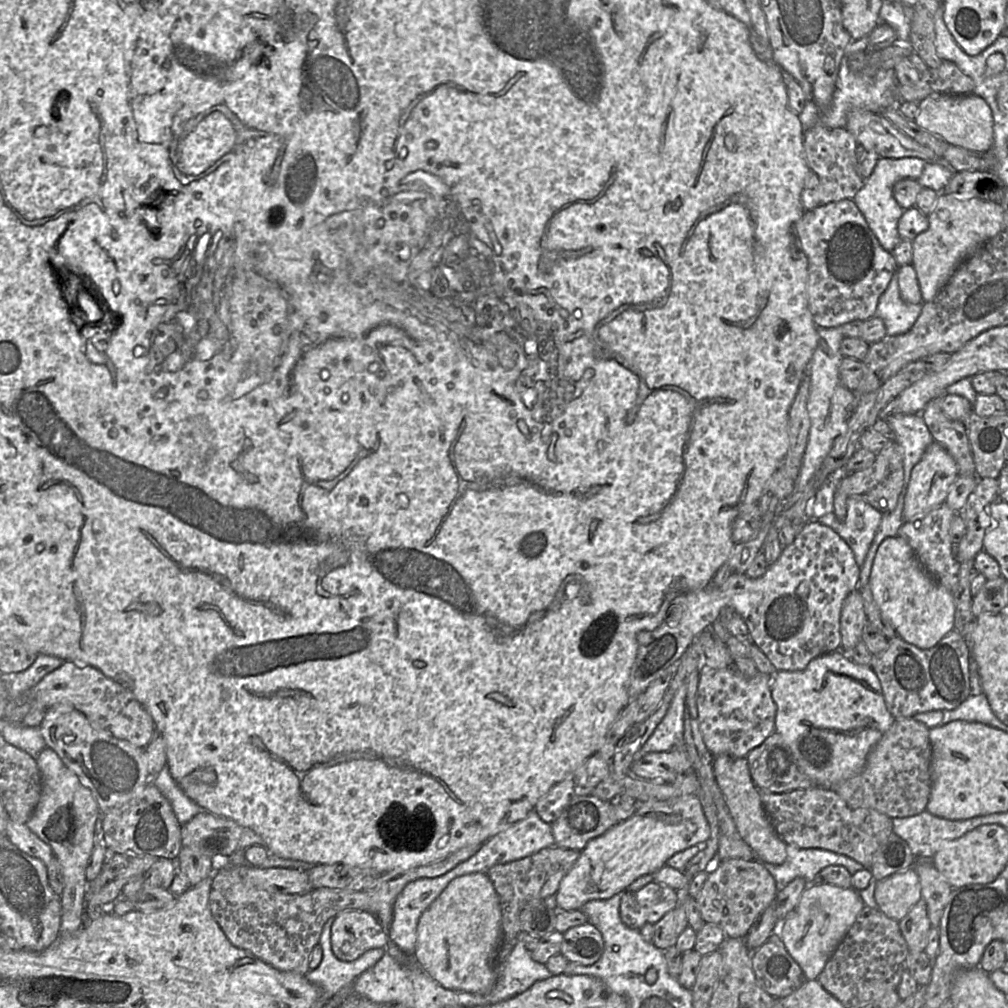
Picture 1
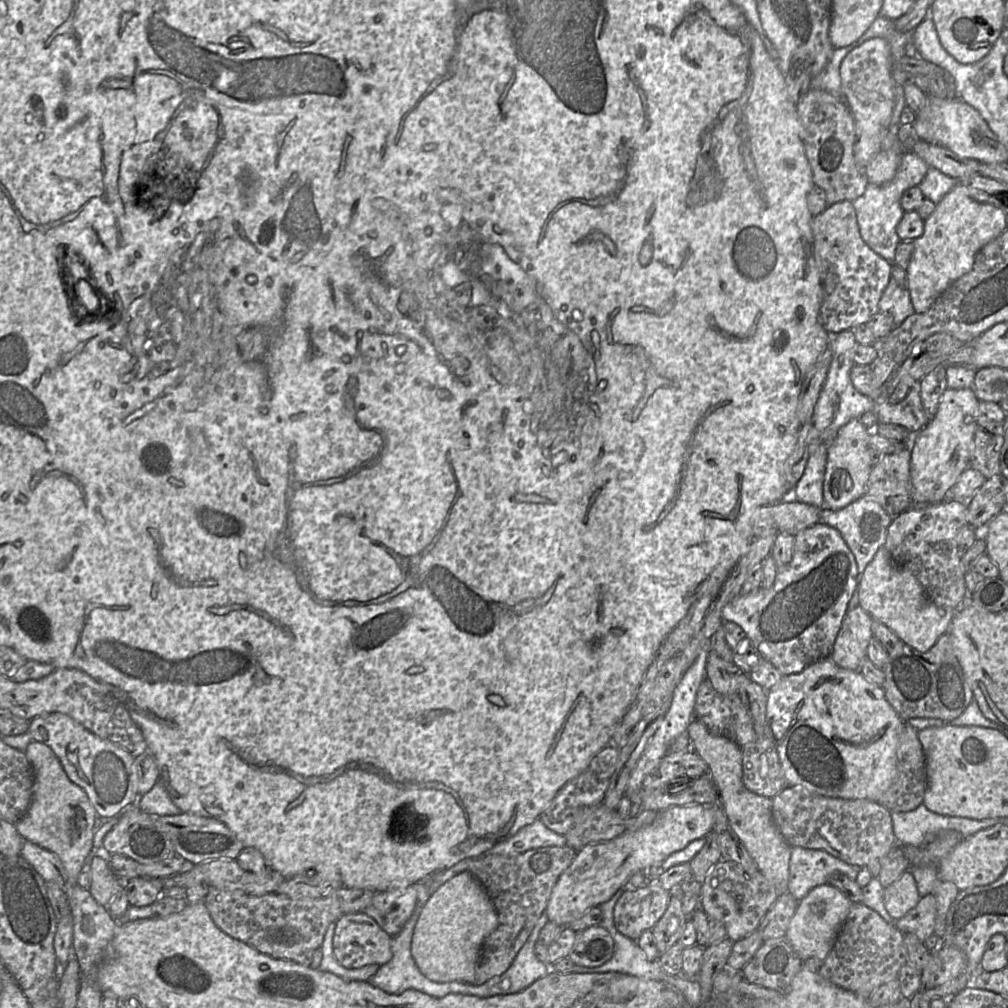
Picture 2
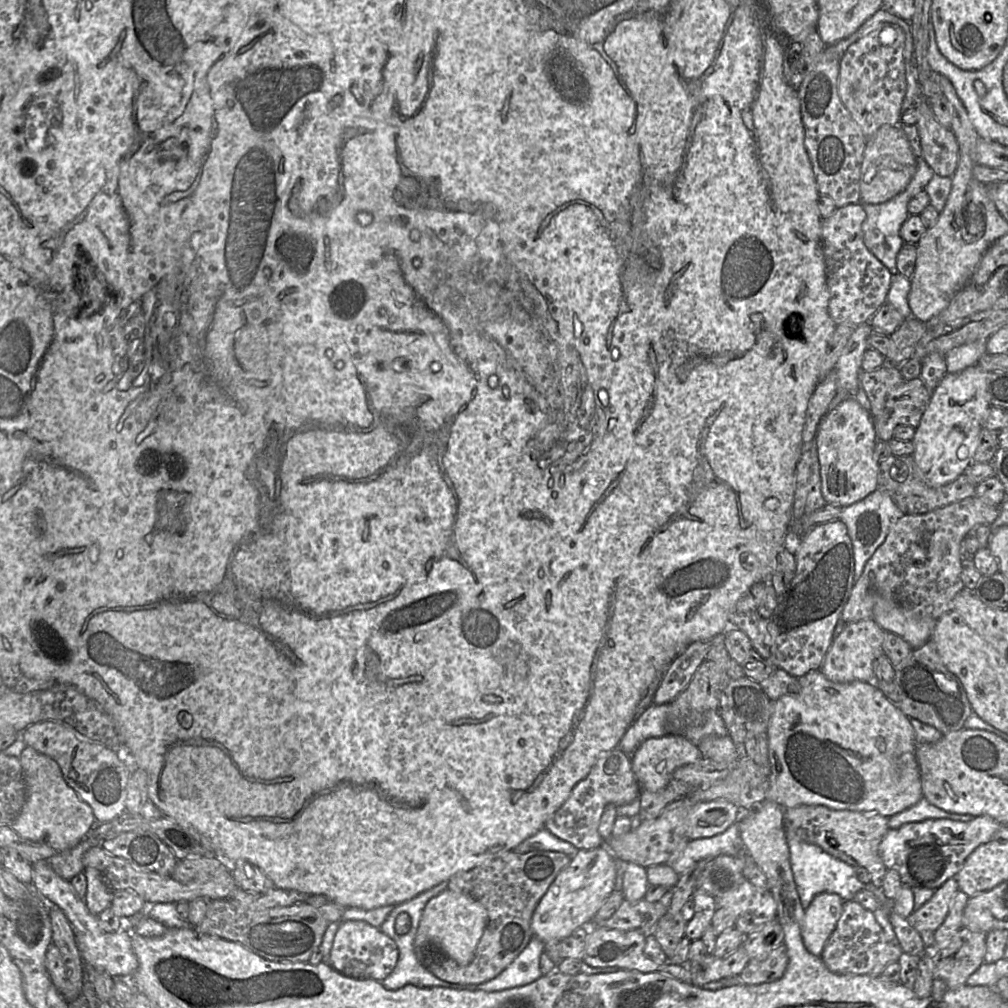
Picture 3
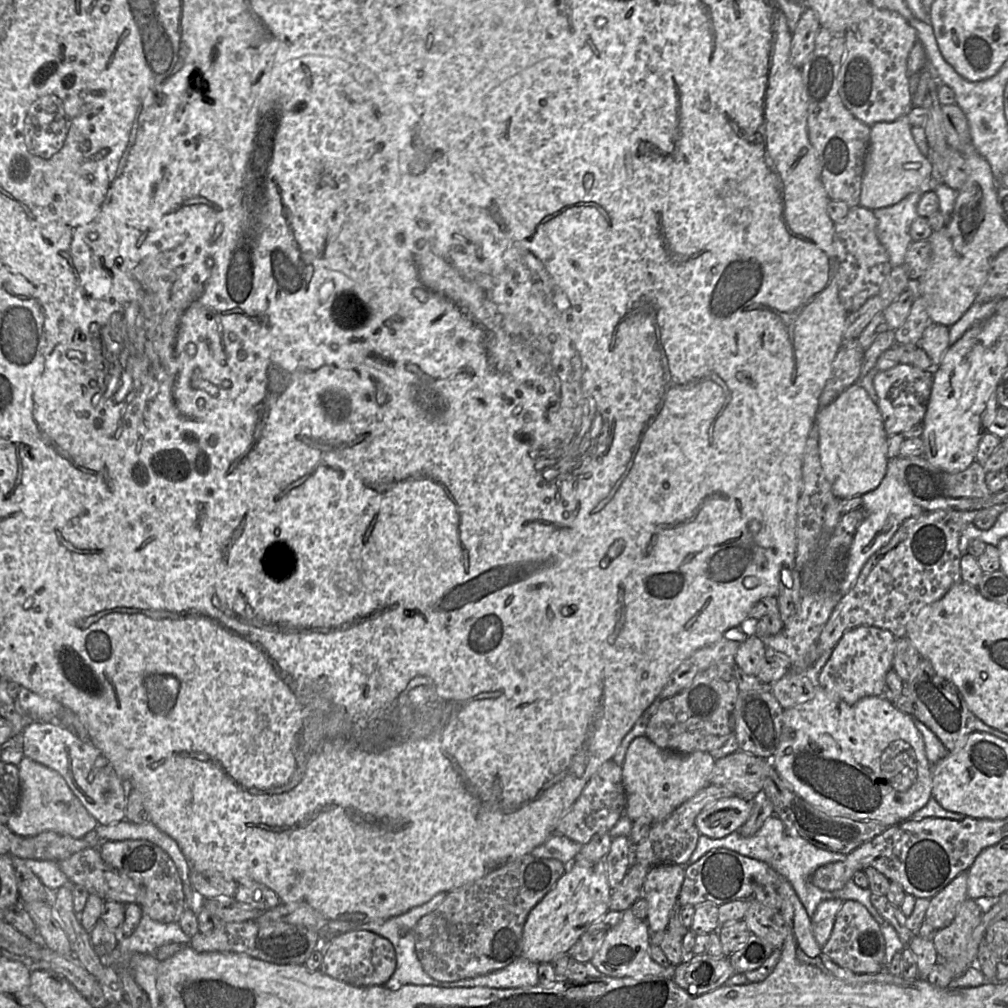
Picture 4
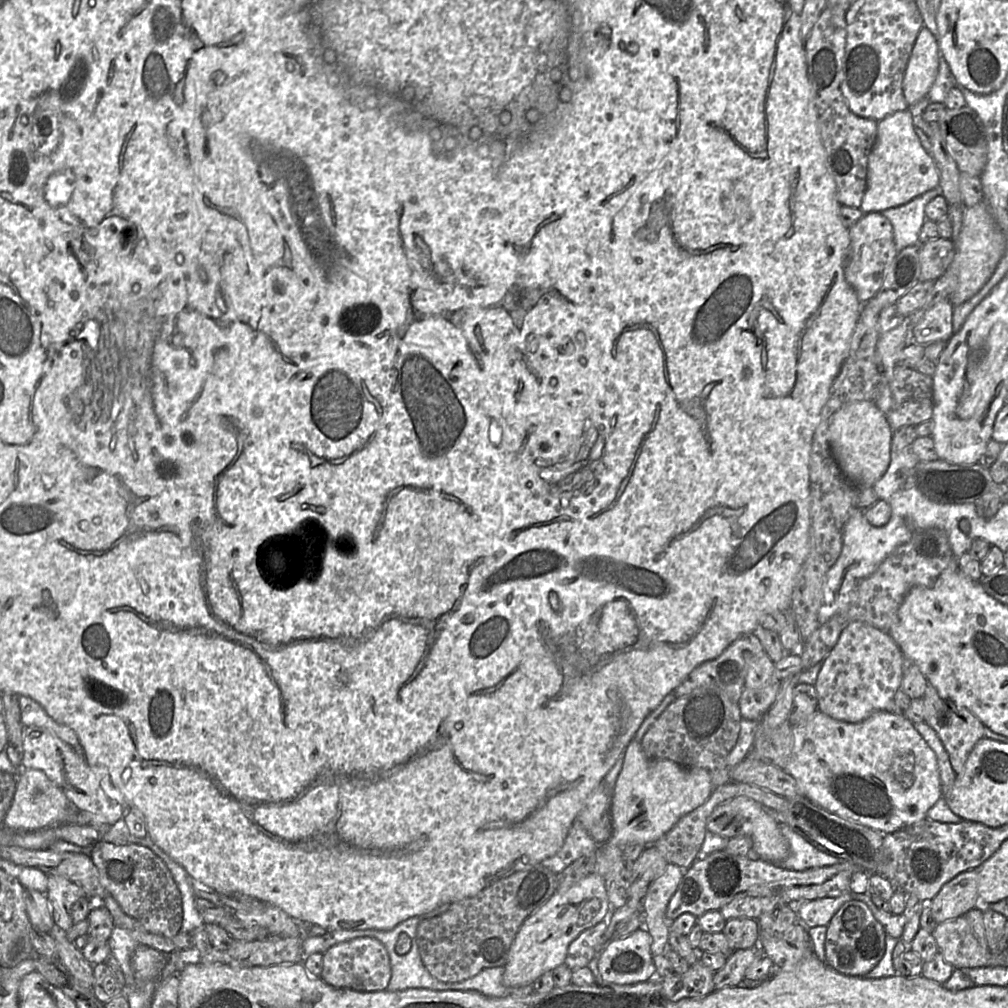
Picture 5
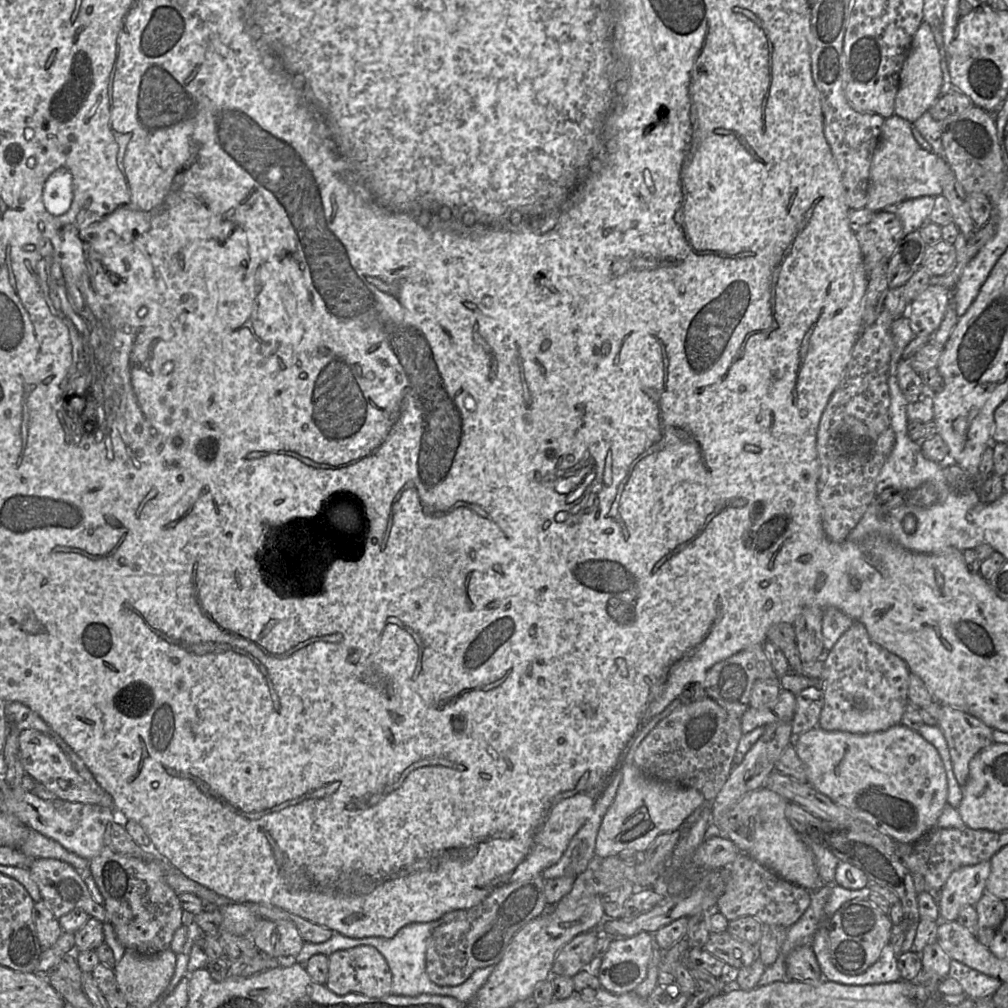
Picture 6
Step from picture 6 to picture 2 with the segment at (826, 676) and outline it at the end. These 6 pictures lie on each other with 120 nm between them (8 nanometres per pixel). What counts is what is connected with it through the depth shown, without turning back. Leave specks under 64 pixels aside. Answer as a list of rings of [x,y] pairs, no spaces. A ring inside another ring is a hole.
[[[859,605],[847,611],[829,656],[837,666],[860,672],[873,638],[872,620]]]

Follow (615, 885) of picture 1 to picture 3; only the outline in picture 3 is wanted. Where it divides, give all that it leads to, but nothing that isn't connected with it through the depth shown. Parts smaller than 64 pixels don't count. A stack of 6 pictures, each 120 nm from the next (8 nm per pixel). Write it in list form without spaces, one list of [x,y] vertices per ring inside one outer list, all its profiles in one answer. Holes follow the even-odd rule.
[[[726,800],[694,802],[685,819],[688,840],[709,838],[726,831],[739,820],[742,811]],[[604,845],[593,849],[580,849],[571,857],[570,863],[563,868],[538,902],[531,919],[533,936],[542,942],[552,939],[562,940],[571,935],[577,928],[587,926],[590,929],[592,918],[601,905],[614,890],[617,875],[617,859]]]

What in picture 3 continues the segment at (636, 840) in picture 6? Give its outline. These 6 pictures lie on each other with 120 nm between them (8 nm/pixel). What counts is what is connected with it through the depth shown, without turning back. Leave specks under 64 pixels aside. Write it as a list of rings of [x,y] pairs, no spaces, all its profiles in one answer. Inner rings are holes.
[[[670,733],[643,741],[632,754],[631,765],[641,790],[656,792],[667,786],[678,767],[694,763],[702,757],[697,745],[684,735]]]

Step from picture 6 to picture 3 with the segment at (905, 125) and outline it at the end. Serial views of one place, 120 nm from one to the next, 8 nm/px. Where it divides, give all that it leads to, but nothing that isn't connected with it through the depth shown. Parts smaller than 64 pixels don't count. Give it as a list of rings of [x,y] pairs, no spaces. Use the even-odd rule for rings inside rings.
[[[885,124],[868,139],[861,164],[860,203],[881,204],[901,193],[916,172],[917,157],[901,125]]]

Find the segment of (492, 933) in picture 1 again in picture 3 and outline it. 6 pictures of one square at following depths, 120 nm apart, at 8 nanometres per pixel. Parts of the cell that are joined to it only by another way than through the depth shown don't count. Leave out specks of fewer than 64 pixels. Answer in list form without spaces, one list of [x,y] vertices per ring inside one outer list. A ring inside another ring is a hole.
[[[444,890],[428,901],[421,916],[415,938],[415,946],[421,962],[428,969],[424,952],[427,948],[432,948],[461,966],[468,965],[474,958],[488,921],[488,912],[481,903],[465,894]]]

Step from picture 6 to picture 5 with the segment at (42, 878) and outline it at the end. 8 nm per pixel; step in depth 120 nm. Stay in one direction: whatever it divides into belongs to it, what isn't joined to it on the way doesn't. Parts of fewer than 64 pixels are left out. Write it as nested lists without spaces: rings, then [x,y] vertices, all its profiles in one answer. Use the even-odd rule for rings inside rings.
[[[48,875],[46,897],[54,923],[68,931],[74,925],[71,917],[73,904],[87,897],[87,894],[80,886],[62,876]]]

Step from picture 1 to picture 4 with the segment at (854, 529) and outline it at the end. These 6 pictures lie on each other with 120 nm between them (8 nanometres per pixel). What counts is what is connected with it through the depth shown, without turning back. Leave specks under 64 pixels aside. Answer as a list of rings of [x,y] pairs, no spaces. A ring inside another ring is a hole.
[[[889,470],[876,489],[862,495],[861,507],[865,511],[865,518],[856,529],[849,550],[846,576],[841,584],[841,594],[843,596],[855,585],[868,560],[890,542],[904,521],[924,513],[930,513],[925,512],[914,502],[909,491],[895,476],[889,473]]]

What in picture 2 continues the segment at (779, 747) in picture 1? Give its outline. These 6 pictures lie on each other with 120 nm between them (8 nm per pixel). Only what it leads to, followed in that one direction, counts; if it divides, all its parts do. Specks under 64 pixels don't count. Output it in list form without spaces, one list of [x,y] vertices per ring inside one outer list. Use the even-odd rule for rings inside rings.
[[[760,737],[741,748],[742,781],[747,790],[772,799],[786,788],[775,741]]]

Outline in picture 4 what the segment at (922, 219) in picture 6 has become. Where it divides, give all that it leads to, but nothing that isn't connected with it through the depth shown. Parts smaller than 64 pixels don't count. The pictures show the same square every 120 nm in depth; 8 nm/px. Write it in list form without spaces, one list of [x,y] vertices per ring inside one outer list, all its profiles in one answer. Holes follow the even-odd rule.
[[[934,172],[915,192],[897,204],[873,210],[877,219],[876,234],[888,253],[892,267],[904,264],[906,251],[912,242],[910,226],[918,217],[918,202],[924,193],[936,190],[940,182]]]

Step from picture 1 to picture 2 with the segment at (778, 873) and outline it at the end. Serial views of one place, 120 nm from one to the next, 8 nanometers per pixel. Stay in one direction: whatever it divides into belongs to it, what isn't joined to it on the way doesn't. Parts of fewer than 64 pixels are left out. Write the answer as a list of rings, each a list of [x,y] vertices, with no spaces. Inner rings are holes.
[[[791,847],[788,891],[799,902],[813,888],[827,883],[833,873],[842,873],[855,881],[859,871],[823,850]]]

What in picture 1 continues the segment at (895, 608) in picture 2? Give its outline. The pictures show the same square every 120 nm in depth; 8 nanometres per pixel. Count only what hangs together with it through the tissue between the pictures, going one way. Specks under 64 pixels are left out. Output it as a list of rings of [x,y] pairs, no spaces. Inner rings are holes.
[[[895,535],[893,537],[888,537],[884,539],[878,547],[875,558],[873,560],[873,565],[871,568],[871,573],[869,577],[868,585],[871,589],[873,598],[878,605],[883,616],[889,621],[896,631],[897,636],[902,638],[907,643],[910,643],[922,650],[934,647],[947,633],[954,630],[954,615],[955,615],[955,603],[953,594],[948,591],[945,587],[940,585],[922,566],[917,556],[915,555],[913,549],[907,543],[905,539]]]

